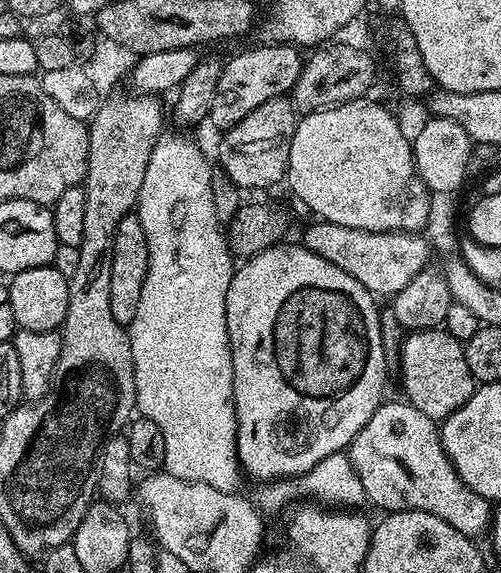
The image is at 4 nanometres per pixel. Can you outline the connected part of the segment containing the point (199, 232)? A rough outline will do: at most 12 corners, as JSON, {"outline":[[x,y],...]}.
{"outline":[[164,131],[137,215],[135,403],[171,476],[238,489],[211,164]]}

